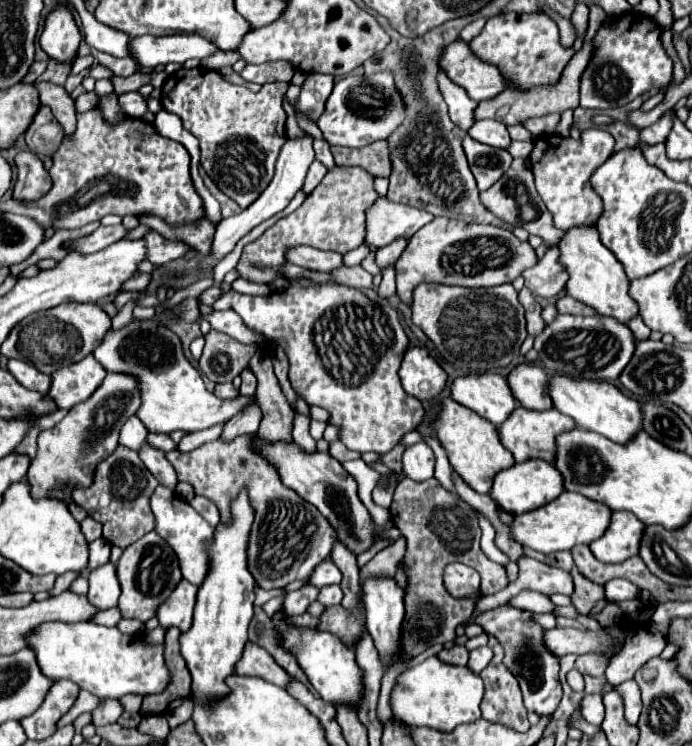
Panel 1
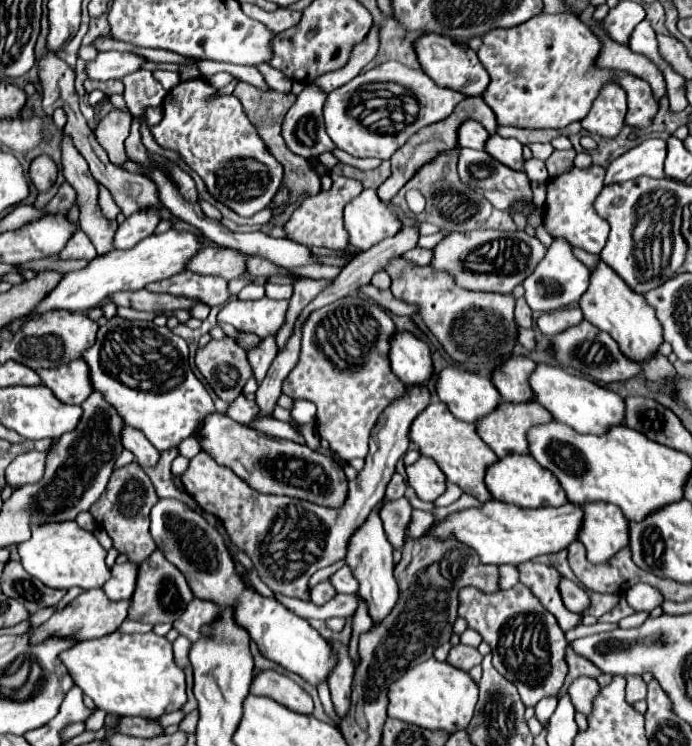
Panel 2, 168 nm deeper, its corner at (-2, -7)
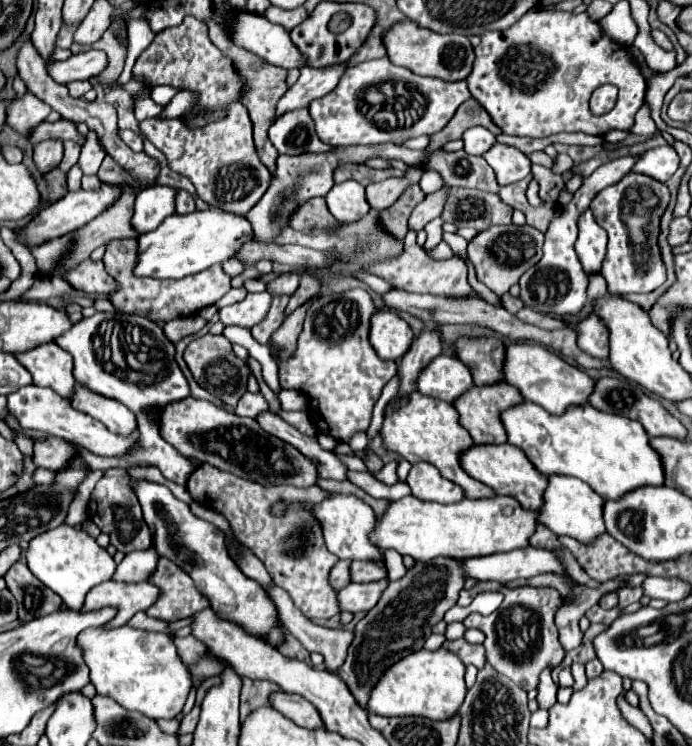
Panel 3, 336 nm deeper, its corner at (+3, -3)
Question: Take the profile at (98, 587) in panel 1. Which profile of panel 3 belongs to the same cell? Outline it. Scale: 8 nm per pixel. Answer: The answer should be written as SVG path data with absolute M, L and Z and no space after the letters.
M150 547L146 551L132 551L116 567L116 573L112 579L126 581L126 583L146 581L154 573L156 563L158 563L158 553L154 547Z

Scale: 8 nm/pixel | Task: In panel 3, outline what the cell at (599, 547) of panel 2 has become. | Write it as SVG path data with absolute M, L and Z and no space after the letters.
M554 475L548 477L548 487L544 491L544 505L540 509L540 523L546 525L556 535L568 535L580 543L592 545L604 531L604 517L602 517L602 505L604 499L590 489L590 485L578 481L576 477L566 475Z

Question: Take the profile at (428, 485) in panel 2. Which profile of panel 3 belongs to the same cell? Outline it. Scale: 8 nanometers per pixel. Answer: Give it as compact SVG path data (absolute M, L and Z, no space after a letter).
M414 463L406 483L412 489L412 495L422 501L436 501L436 503L456 503L464 497L462 487L444 479L438 469L430 463Z

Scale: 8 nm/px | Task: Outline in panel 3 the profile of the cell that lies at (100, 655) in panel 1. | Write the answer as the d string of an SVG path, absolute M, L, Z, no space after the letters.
M128 625L118 629L86 629L78 635L78 647L90 667L90 683L98 695L114 699L124 709L144 713L150 719L174 719L190 693L190 673L180 661L172 637Z

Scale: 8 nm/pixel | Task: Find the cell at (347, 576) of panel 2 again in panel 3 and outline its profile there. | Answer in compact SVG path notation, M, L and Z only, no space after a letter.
M352 561L350 565L350 581L352 583L370 583L386 577L386 567L374 561Z

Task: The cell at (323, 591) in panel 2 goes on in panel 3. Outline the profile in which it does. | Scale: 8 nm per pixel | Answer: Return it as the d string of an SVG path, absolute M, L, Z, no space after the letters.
M338 561L338 563L330 569L330 587L332 587L334 591L340 591L342 587L346 587L346 585L350 583L348 567L350 567L350 561Z

